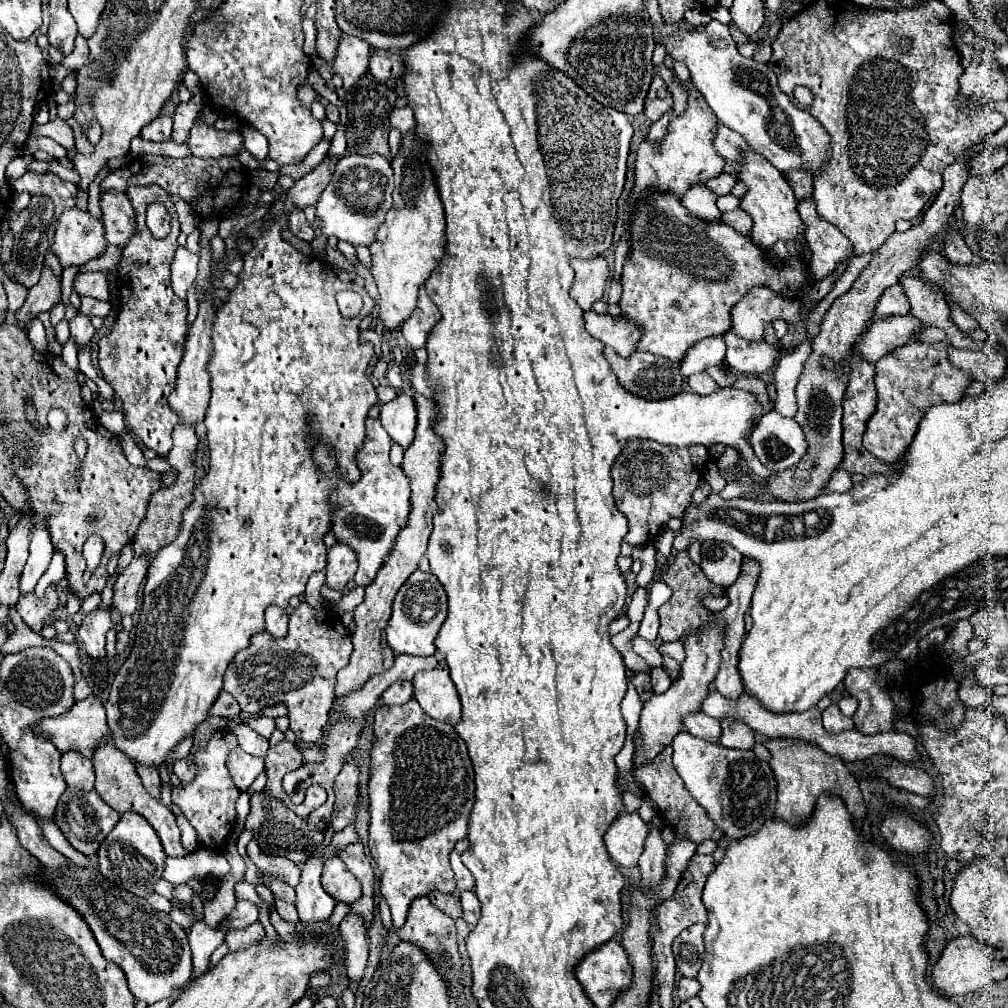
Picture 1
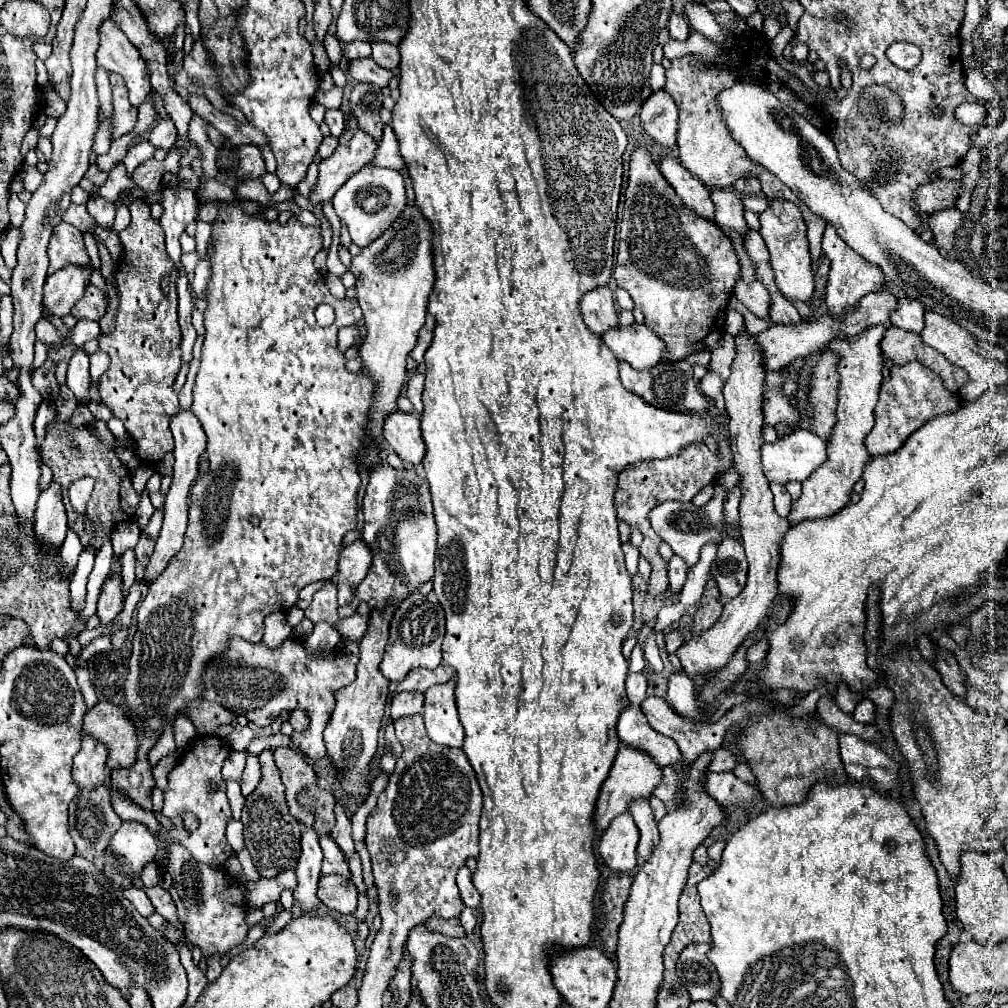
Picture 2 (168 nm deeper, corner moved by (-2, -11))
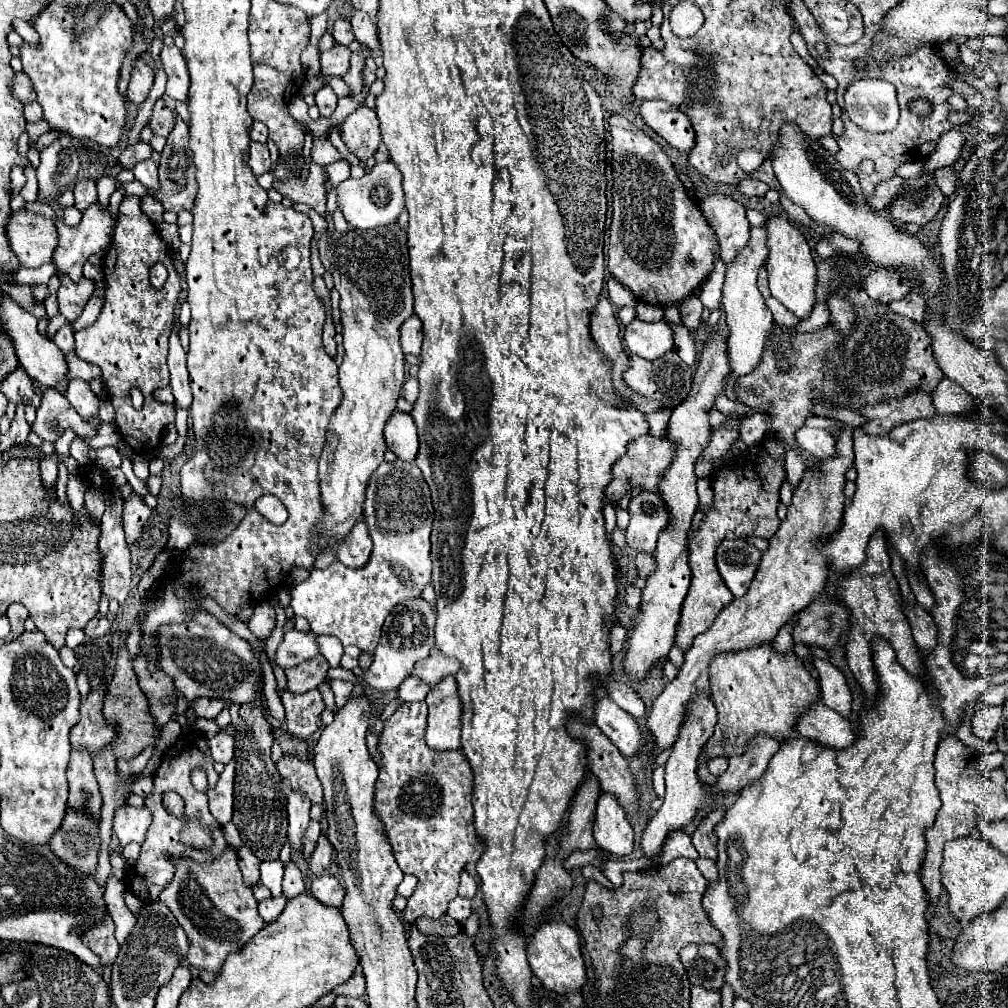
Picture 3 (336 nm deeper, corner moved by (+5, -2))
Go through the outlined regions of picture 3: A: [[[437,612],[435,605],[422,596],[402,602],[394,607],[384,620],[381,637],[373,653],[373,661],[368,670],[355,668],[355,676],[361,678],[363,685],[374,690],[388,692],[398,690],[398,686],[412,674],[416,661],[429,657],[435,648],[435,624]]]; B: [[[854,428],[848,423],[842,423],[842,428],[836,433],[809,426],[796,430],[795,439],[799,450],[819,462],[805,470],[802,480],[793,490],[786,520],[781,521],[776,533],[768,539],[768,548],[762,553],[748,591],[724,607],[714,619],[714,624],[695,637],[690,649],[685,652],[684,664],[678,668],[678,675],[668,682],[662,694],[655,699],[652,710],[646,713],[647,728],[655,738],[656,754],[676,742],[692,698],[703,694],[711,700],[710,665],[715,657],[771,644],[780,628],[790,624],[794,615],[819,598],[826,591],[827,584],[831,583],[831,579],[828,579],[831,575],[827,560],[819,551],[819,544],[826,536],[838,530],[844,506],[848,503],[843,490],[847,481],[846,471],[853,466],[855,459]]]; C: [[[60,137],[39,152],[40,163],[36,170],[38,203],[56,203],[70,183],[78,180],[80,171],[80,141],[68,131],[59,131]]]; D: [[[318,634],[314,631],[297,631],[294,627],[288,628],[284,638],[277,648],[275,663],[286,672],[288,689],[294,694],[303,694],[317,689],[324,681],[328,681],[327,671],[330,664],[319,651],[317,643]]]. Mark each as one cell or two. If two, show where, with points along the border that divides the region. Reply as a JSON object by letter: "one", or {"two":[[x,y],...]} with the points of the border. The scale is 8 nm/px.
{"A":"one","B":{"two":[[835,433],[834,454],[819,460]]},"C":"one","D":{"two":[[320,654],[302,662],[285,670]]}}

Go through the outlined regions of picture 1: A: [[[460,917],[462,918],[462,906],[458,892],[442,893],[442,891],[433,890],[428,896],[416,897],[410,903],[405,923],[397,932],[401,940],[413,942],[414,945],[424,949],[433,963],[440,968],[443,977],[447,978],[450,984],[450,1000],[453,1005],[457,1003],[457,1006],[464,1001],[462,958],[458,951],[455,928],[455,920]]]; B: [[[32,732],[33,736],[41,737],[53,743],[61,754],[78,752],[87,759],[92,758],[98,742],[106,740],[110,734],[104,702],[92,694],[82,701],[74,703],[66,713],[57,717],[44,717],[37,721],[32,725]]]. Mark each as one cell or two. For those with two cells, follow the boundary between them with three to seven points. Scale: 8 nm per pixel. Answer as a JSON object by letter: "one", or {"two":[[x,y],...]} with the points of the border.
{"A":{"two":[[428,895],[428,898],[438,908],[454,920]]},"B":"one"}

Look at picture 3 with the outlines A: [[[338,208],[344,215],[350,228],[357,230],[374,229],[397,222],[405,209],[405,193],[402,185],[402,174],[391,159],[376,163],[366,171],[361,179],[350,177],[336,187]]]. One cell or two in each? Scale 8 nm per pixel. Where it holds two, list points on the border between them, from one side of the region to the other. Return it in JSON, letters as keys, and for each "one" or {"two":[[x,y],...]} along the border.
{"A":"one"}

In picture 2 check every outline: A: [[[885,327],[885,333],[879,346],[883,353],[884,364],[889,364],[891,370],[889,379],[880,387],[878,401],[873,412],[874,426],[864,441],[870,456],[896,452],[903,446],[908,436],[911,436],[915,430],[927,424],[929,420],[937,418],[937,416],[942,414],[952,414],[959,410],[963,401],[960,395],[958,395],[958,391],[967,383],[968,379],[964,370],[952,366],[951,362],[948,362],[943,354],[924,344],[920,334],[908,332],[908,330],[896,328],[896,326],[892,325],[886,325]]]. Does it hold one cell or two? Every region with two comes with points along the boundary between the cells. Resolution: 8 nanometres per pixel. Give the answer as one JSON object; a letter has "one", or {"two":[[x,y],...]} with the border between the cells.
{"A":{"two":[[891,369],[895,365],[903,365],[912,360],[919,361],[951,391],[957,393]]}}

